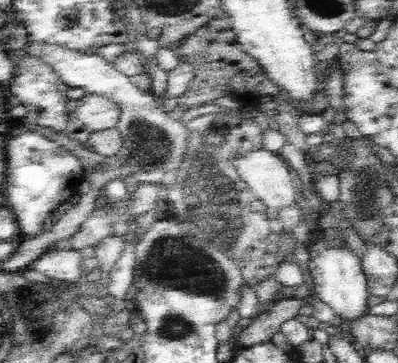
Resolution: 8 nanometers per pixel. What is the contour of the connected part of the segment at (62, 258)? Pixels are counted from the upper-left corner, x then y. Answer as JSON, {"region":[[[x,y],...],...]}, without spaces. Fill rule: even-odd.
{"region":[[[54,249],[44,253],[32,264],[32,268],[51,278],[55,283],[76,283],[84,280],[81,264],[84,258],[80,251]]]}

